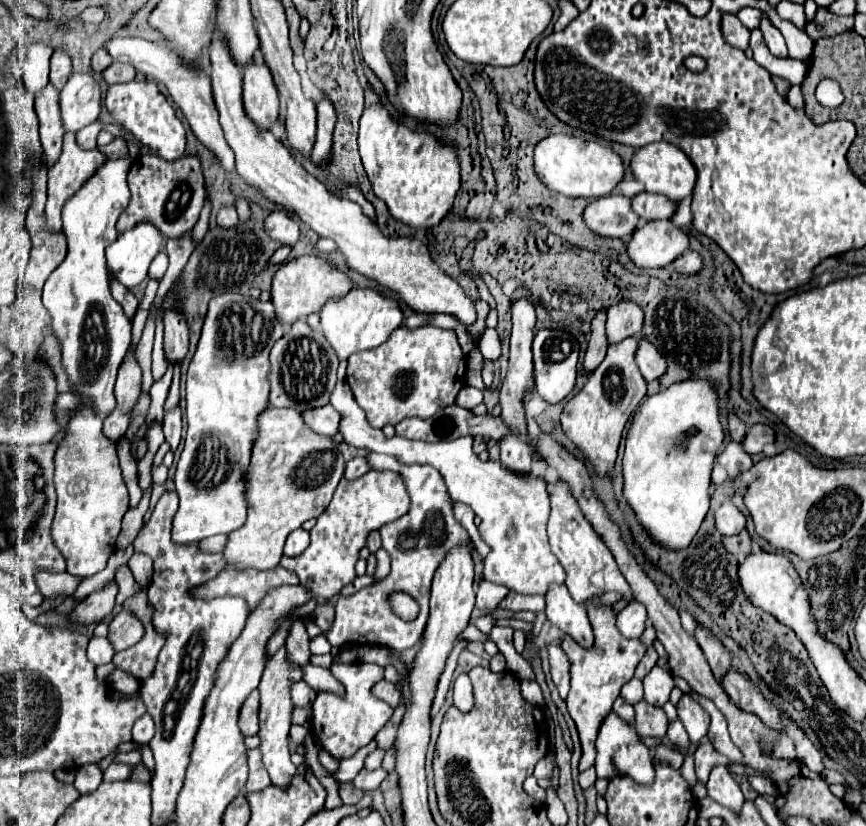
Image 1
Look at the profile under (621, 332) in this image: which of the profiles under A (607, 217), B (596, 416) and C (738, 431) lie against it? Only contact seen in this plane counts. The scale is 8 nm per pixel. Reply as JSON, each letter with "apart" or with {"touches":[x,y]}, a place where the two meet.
{"A":"apart","B":{"touches":[623,339]},"C":"apart"}

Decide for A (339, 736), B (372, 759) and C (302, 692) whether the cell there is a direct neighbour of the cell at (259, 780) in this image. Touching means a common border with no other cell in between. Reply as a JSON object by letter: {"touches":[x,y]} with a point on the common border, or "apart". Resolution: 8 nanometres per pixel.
{"A":"apart","B":"apart","C":"apart"}

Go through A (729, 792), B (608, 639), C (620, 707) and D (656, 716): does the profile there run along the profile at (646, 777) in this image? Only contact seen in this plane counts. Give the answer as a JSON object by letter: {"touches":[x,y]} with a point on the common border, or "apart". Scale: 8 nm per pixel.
{"A":"apart","B":{"touches":[596,738]},"C":{"touches":[622,718]},"D":{"touches":[636,732]}}

